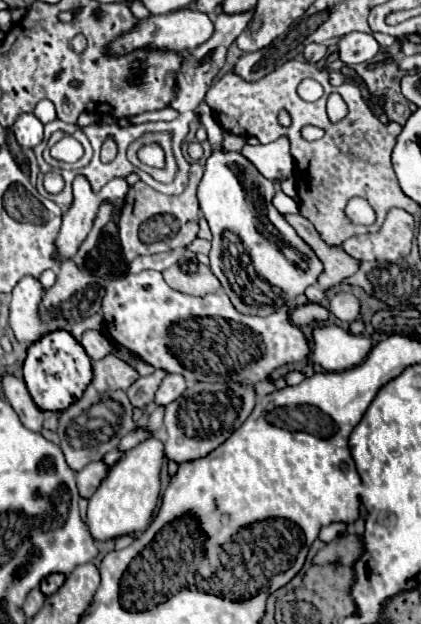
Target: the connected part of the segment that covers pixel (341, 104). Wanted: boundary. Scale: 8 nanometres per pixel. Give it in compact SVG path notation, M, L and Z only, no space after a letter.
M333 93L327 100L326 111L330 121L335 123L347 115L348 108L341 96Z

